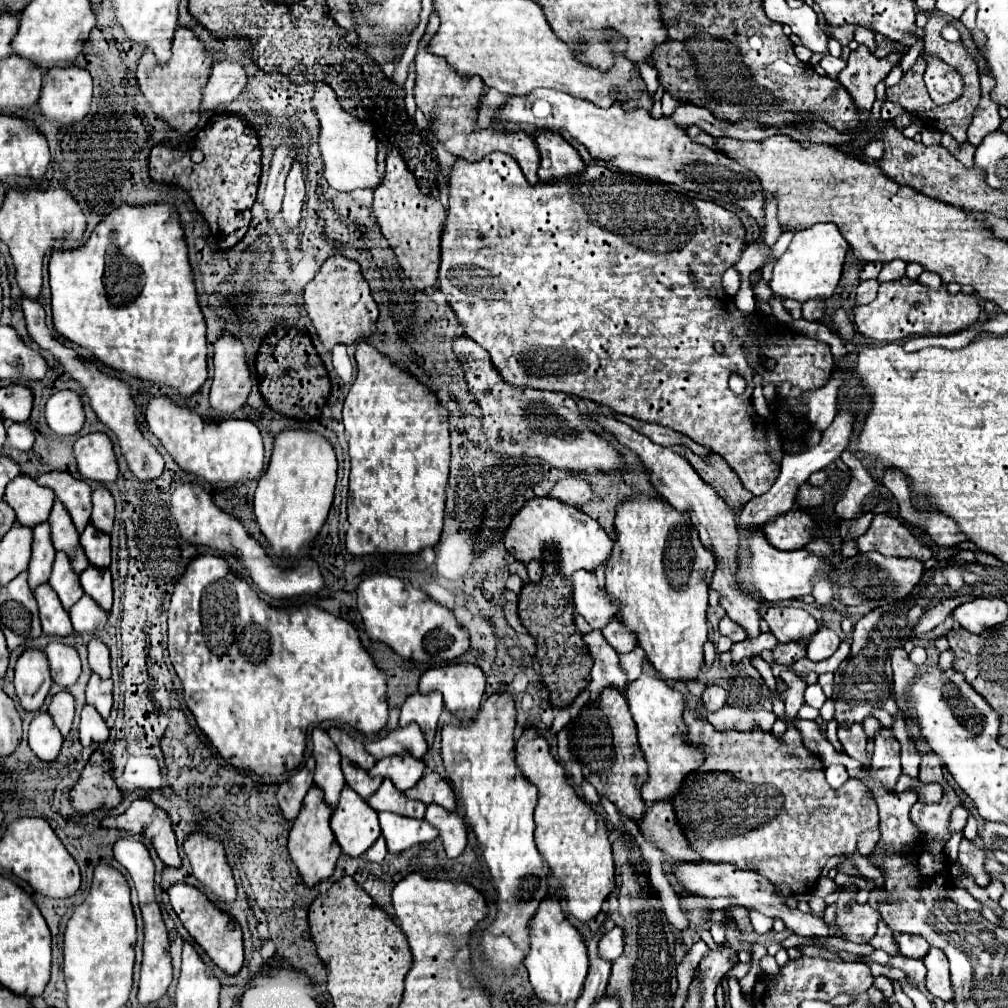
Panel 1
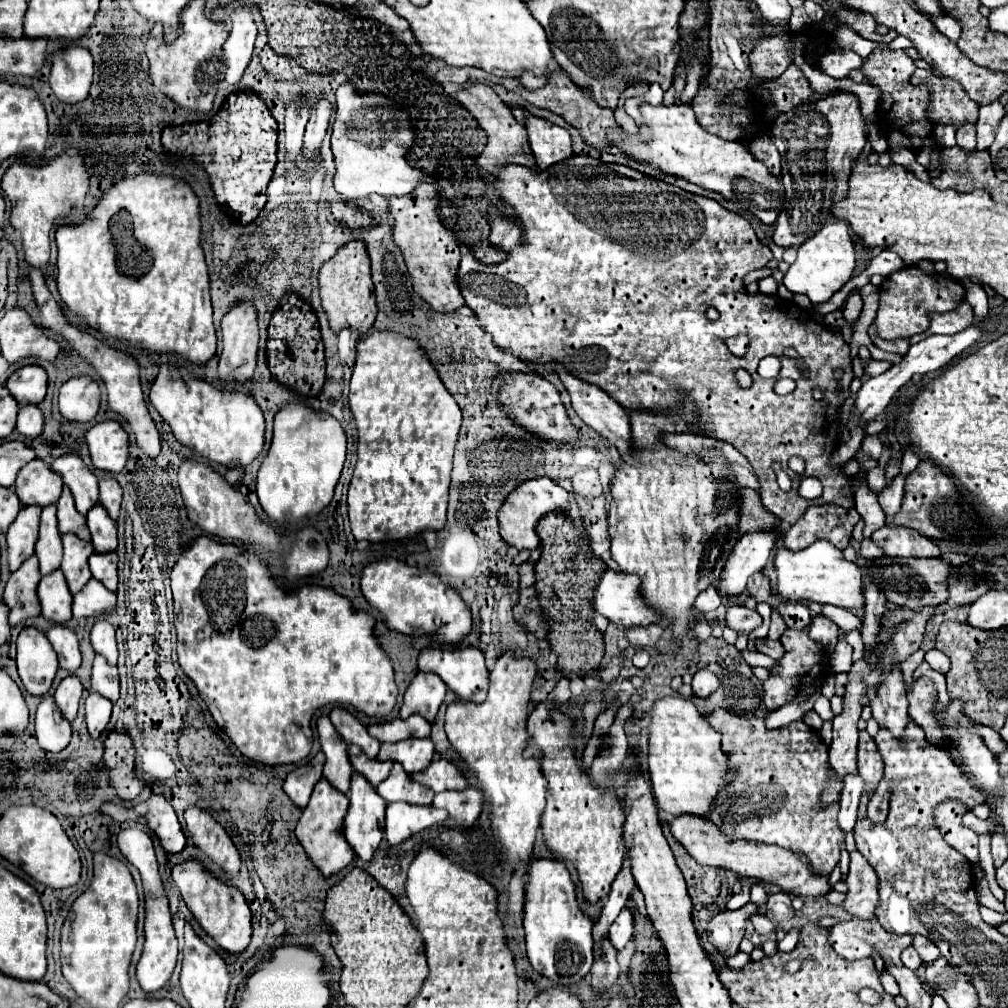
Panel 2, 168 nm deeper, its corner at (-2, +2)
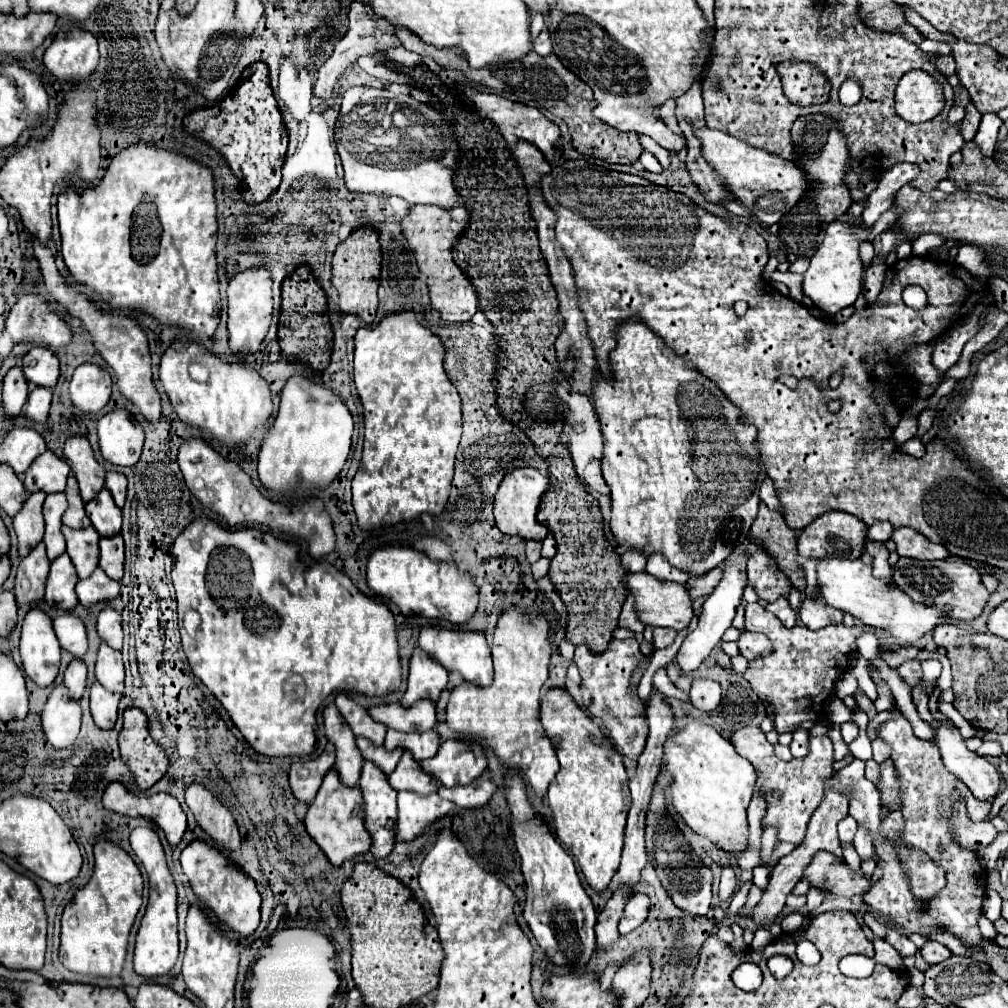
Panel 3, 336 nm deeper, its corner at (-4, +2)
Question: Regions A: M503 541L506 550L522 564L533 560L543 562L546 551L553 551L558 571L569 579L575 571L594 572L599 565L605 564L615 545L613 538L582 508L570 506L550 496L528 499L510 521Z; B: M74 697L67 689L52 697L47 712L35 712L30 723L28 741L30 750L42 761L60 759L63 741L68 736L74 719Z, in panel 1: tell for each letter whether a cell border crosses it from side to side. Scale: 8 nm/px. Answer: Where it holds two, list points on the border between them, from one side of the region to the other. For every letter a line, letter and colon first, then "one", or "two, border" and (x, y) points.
A: one
B: two, border (46, 712), (51, 716), (53, 723), (64, 738)

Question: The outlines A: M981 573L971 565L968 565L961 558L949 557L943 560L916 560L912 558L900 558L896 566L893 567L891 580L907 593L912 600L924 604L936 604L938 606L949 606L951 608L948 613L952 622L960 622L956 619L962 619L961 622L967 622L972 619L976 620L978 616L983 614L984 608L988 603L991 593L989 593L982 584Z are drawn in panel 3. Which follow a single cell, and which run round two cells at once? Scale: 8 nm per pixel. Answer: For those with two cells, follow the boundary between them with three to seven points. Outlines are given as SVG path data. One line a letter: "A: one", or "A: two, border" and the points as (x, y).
A: one

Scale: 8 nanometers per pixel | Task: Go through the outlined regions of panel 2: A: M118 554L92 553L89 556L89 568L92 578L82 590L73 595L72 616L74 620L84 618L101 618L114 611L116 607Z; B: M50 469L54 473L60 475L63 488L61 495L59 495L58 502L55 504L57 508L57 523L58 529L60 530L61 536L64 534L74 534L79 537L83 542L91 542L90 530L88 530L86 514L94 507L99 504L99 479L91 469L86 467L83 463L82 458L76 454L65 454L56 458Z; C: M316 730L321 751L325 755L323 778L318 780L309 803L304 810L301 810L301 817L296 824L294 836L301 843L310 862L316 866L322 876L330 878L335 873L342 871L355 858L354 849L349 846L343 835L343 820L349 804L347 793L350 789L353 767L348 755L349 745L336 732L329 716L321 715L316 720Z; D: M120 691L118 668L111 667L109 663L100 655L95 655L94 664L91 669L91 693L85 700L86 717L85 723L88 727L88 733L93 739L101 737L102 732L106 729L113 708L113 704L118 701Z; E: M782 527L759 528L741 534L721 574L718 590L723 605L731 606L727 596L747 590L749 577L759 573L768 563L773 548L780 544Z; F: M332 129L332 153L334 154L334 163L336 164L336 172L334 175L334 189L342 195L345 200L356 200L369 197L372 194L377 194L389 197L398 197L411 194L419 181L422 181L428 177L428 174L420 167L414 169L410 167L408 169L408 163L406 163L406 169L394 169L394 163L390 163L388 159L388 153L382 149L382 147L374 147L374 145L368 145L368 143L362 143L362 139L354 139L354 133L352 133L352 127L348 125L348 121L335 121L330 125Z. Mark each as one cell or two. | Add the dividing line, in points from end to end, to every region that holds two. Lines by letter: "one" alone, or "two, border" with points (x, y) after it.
A: two, border (92, 578), (96, 578), (108, 590), (114, 593)
B: two, border (63, 486), (72, 495), (76, 510), (85, 516)
C: two, border (323, 778), (335, 788), (346, 794)
D: two, border (91, 692), (101, 694), (112, 704)
E: one
F: one

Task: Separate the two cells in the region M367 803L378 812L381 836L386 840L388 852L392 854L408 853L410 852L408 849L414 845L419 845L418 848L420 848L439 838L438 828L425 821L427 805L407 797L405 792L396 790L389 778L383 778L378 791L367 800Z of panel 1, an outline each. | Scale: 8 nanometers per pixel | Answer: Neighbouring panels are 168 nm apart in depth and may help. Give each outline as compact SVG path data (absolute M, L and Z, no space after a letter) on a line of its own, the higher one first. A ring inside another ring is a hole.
M383 778L378 791L367 800L367 803L377 812L389 811L413 819L425 818L427 811L425 803L407 797L405 792L396 790L389 778Z
M389 811L378 812L381 836L386 840L388 852L408 853L410 847L431 844L439 838L438 828L423 819L403 817Z

